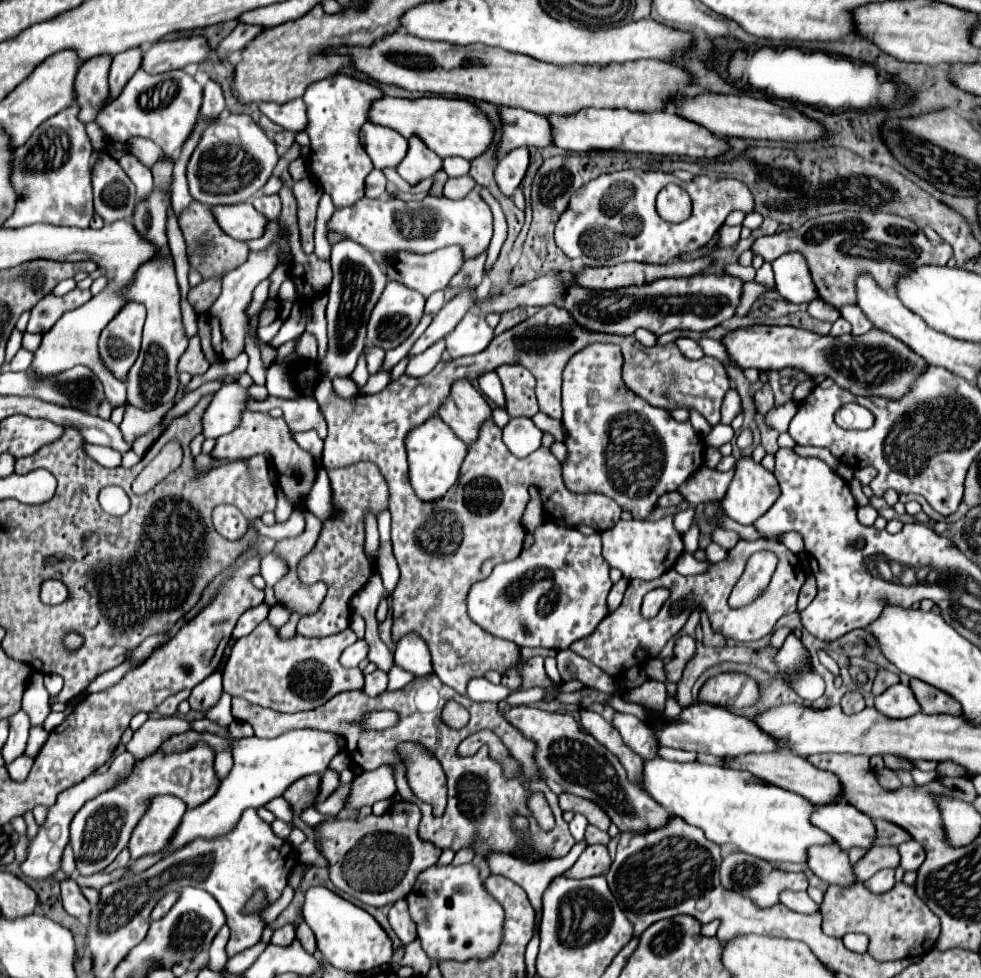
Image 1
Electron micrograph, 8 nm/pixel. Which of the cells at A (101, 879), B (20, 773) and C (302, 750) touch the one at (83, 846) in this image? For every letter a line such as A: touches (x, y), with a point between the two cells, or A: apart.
A: touches (91, 874)
B: apart
C: touches (206, 799)

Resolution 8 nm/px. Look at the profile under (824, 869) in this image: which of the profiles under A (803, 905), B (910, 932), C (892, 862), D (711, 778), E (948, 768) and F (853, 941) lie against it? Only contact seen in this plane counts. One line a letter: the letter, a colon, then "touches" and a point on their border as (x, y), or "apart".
A: apart
B: touches (843, 887)
C: touches (855, 873)
D: touches (814, 845)
E: apart
F: apart

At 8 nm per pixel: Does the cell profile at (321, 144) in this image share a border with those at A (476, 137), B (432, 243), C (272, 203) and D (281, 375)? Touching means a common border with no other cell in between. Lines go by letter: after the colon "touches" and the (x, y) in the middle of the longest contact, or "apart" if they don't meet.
A: touches (372, 105)
B: touches (349, 204)
C: apart
D: apart

